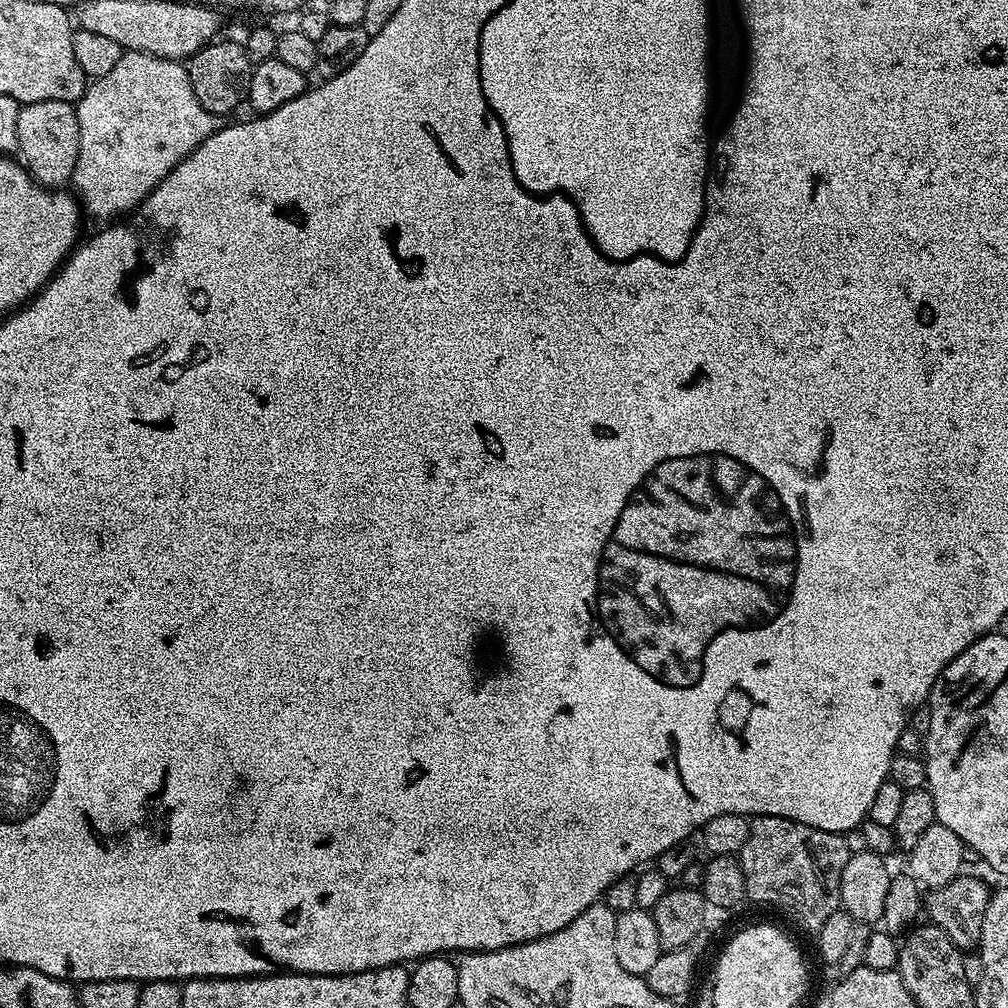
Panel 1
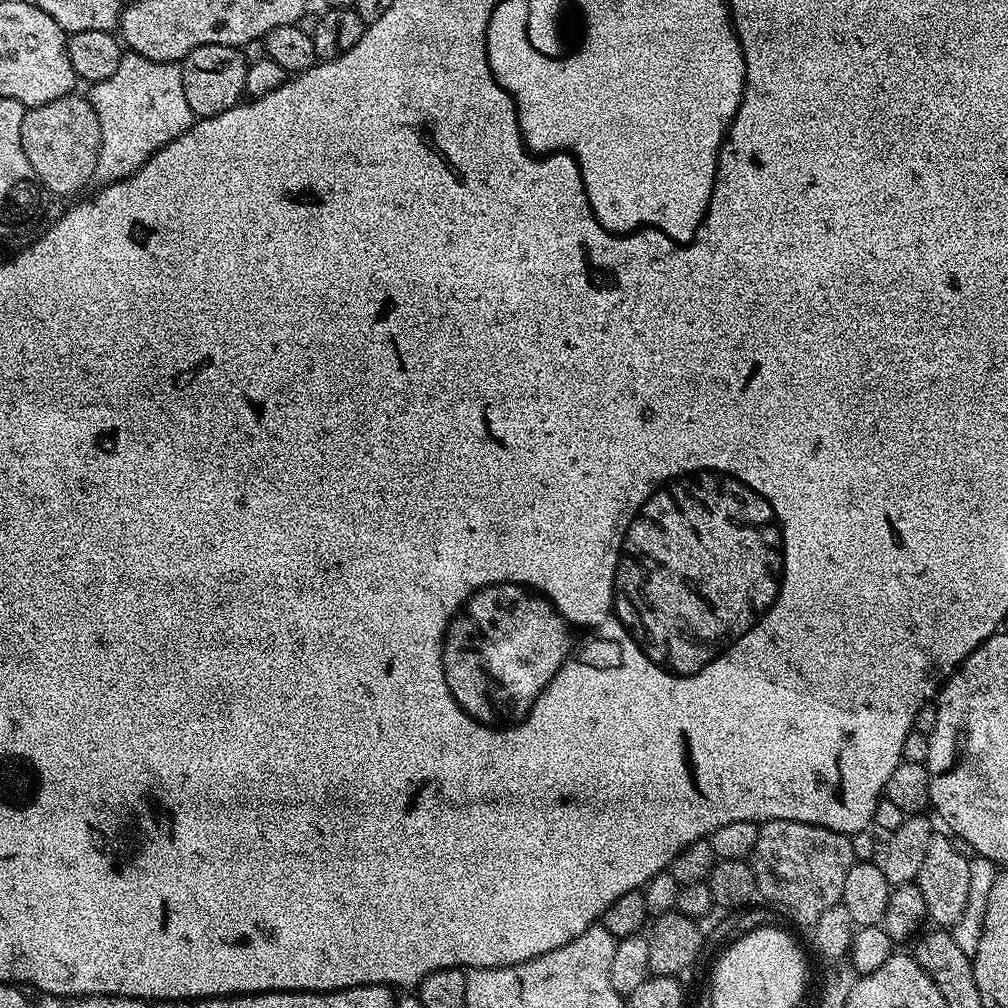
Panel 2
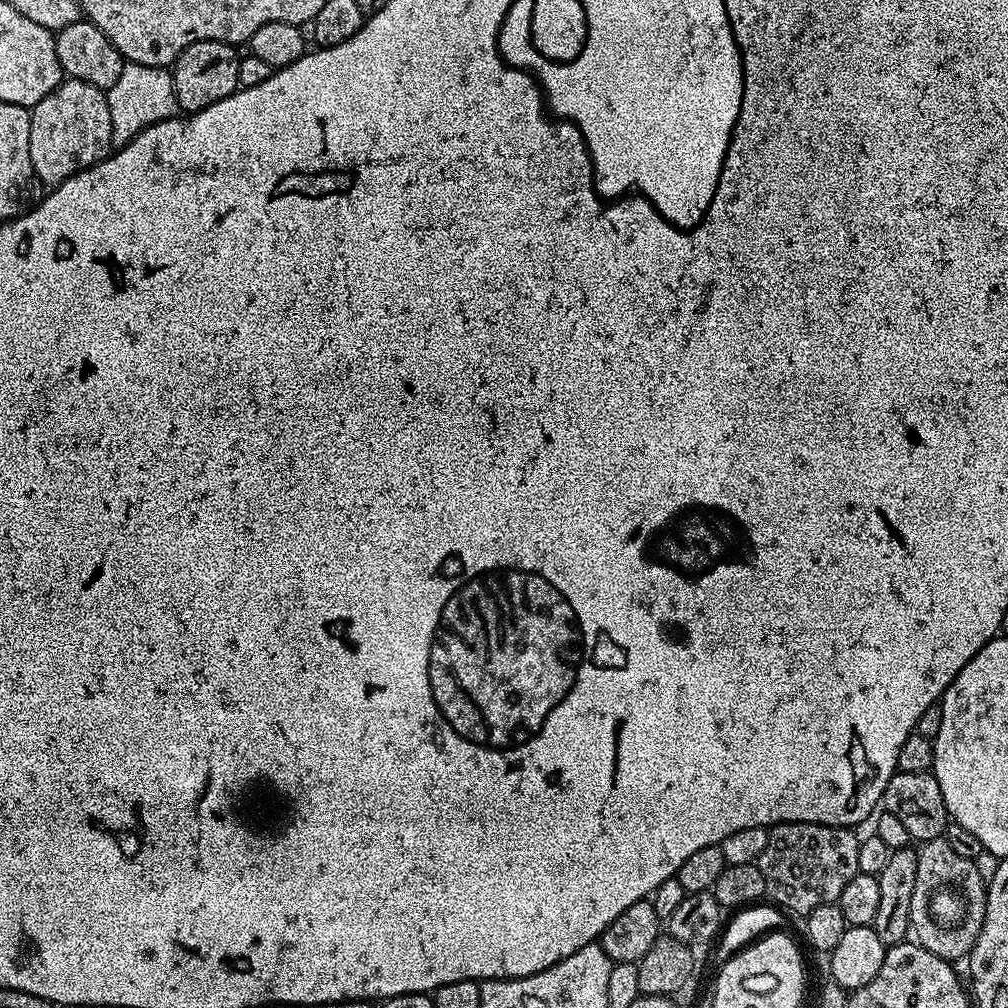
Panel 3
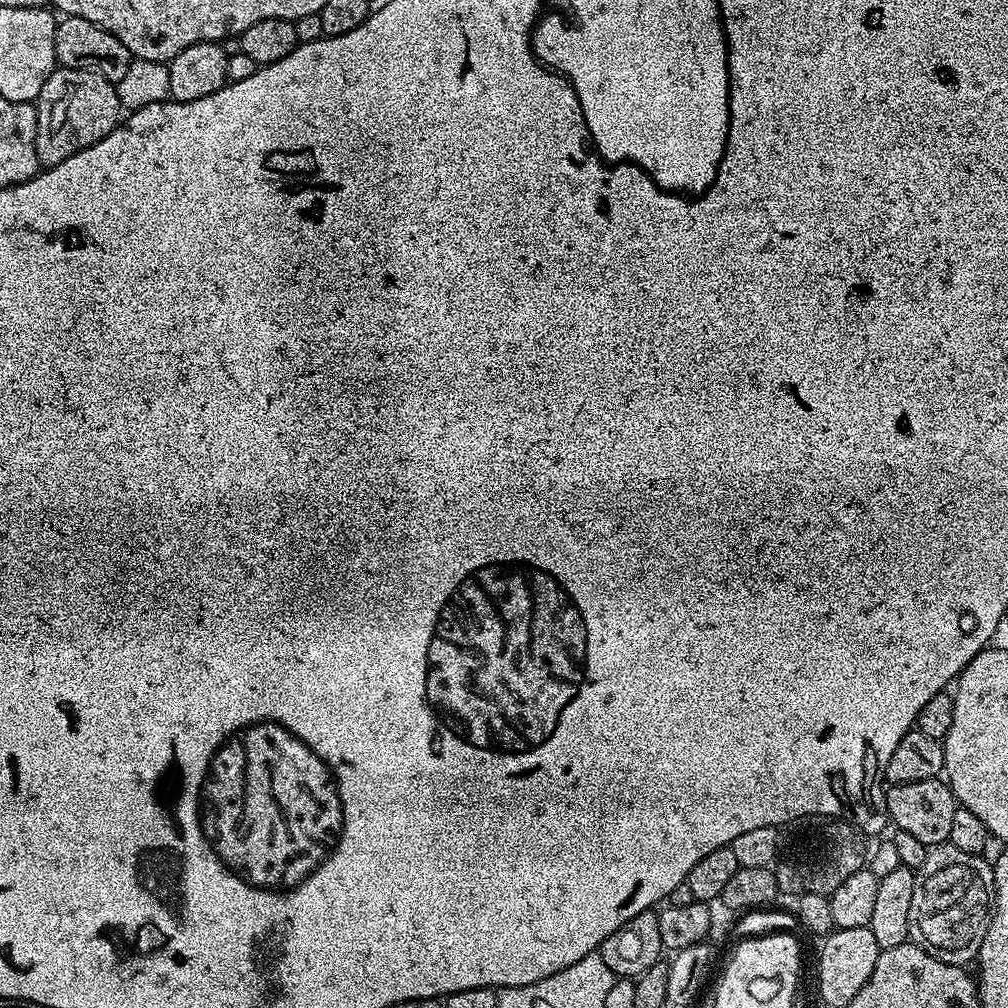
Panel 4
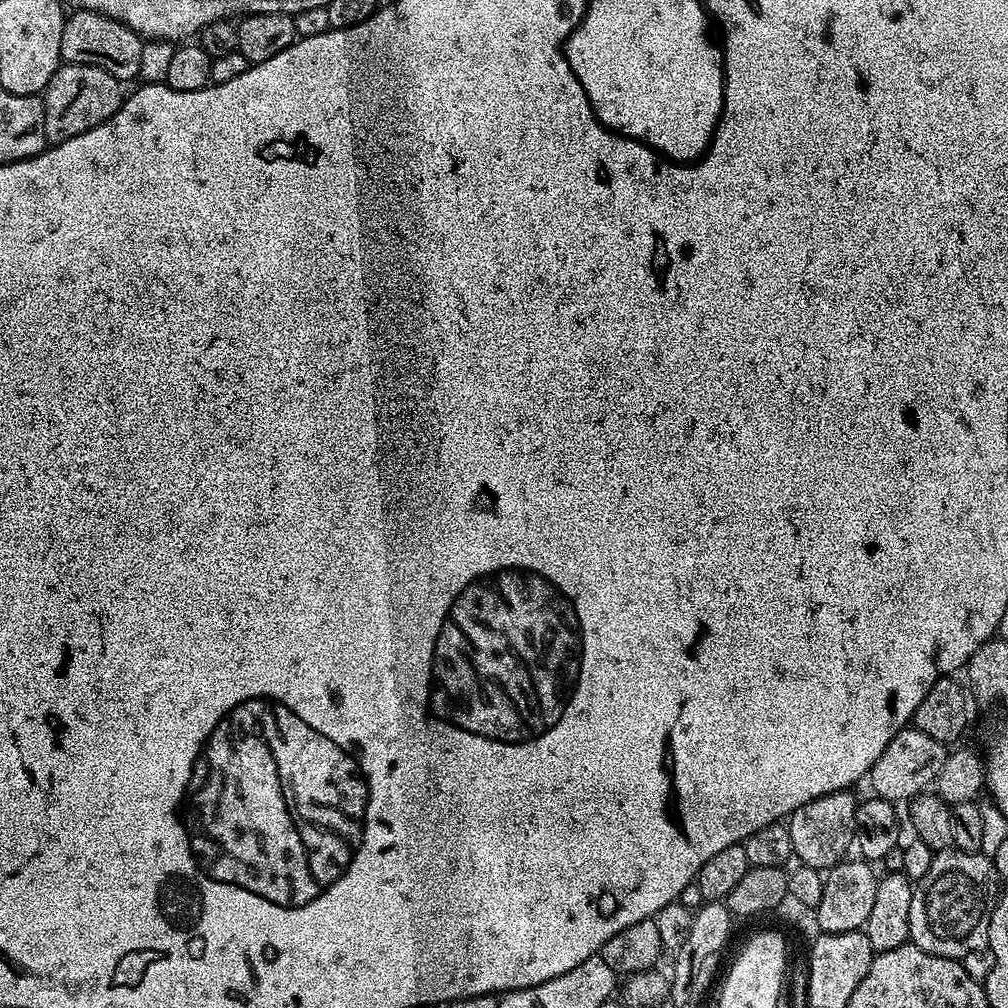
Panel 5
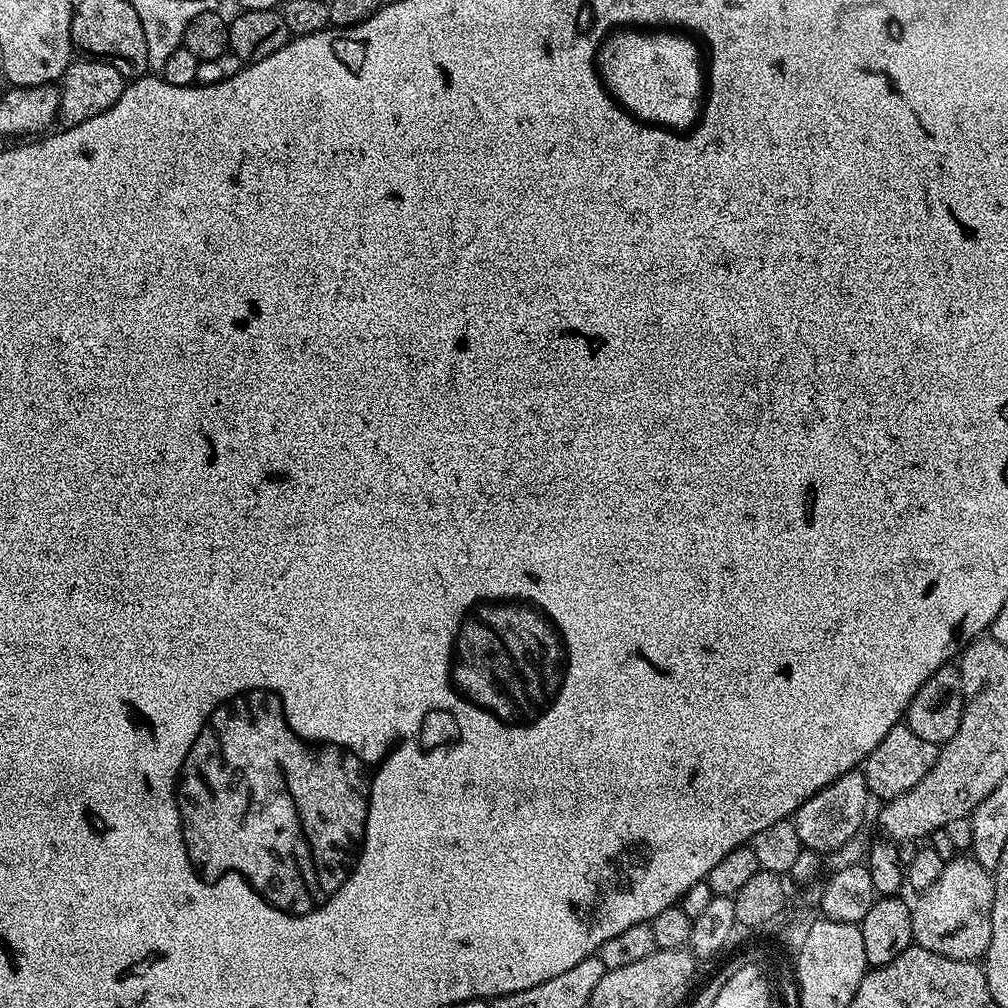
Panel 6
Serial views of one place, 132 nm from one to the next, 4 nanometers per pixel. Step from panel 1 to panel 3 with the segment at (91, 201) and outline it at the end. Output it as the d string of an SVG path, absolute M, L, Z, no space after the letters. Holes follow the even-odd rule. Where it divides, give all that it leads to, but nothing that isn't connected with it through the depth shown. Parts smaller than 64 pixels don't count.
M125 63L122 74L118 74L118 82L114 82L114 86L107 89L106 95L110 106L112 143L116 146L128 144L142 130L163 120L171 120L178 112L174 82L168 68Z

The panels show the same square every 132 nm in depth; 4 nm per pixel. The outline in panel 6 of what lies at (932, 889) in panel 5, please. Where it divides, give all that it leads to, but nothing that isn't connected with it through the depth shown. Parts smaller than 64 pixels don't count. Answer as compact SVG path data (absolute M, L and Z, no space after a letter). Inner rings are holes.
M955 858L945 863L938 882L915 897L912 909L912 938L919 947L934 950L955 960L979 961L990 946L992 907L996 881L976 859Z

